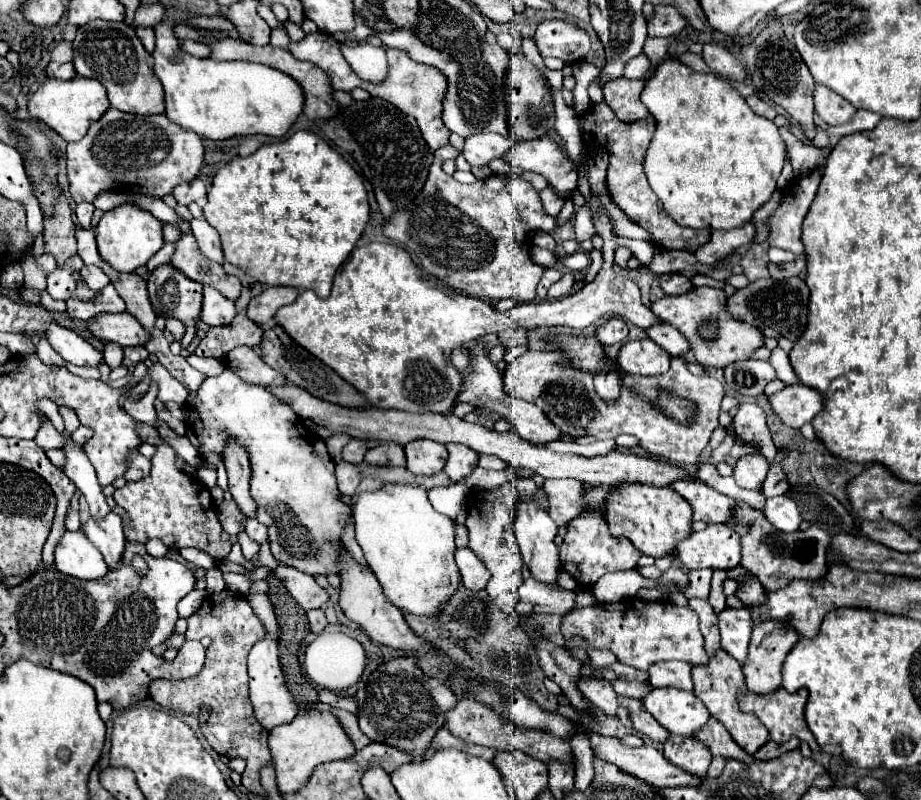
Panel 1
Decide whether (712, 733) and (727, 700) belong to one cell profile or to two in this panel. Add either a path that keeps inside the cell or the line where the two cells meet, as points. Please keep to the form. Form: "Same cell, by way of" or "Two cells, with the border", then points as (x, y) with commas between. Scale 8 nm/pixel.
Two cells, with the border (710, 718), (716, 719), (716, 722), (719, 722), (722, 728), (729, 732), (730, 738), (733, 738), (733, 741), (742, 750), (747, 752)

